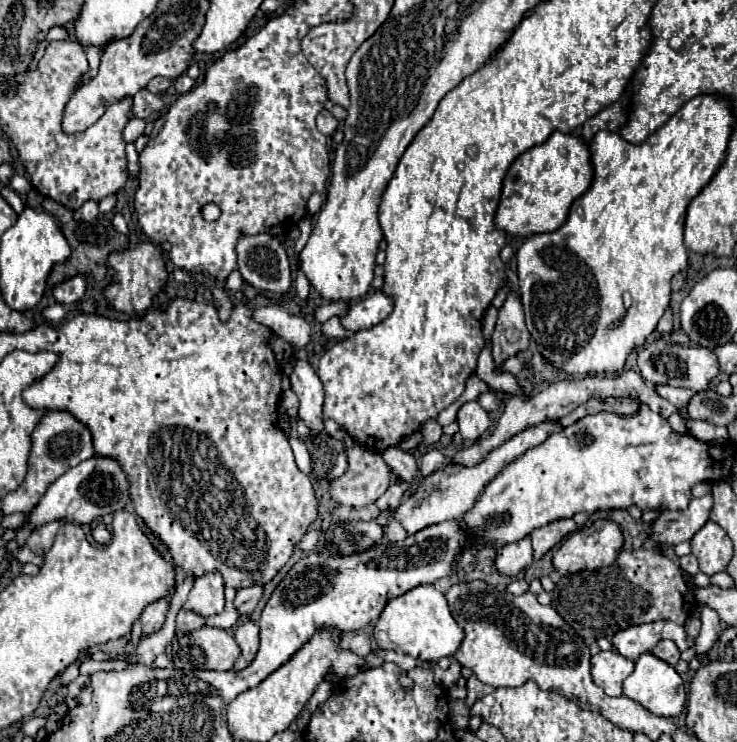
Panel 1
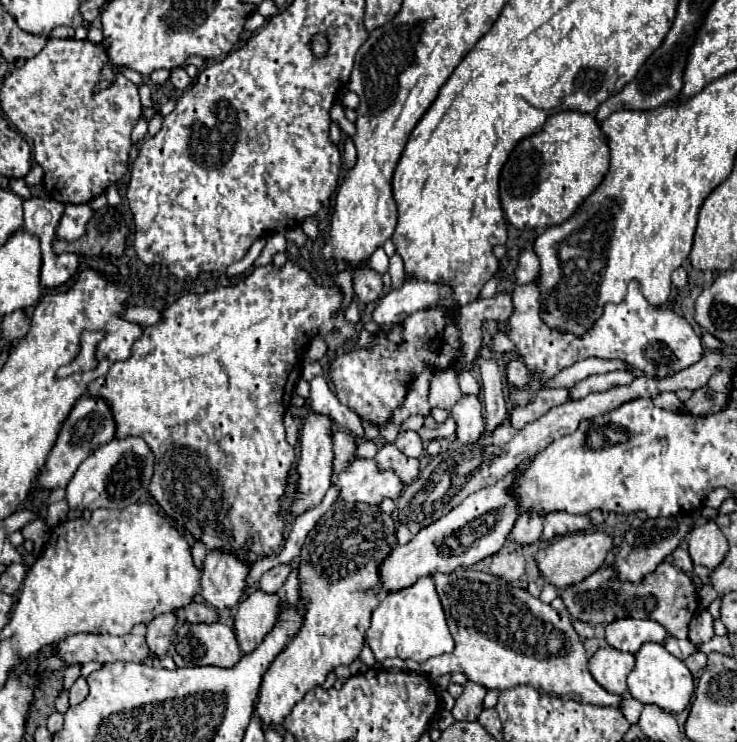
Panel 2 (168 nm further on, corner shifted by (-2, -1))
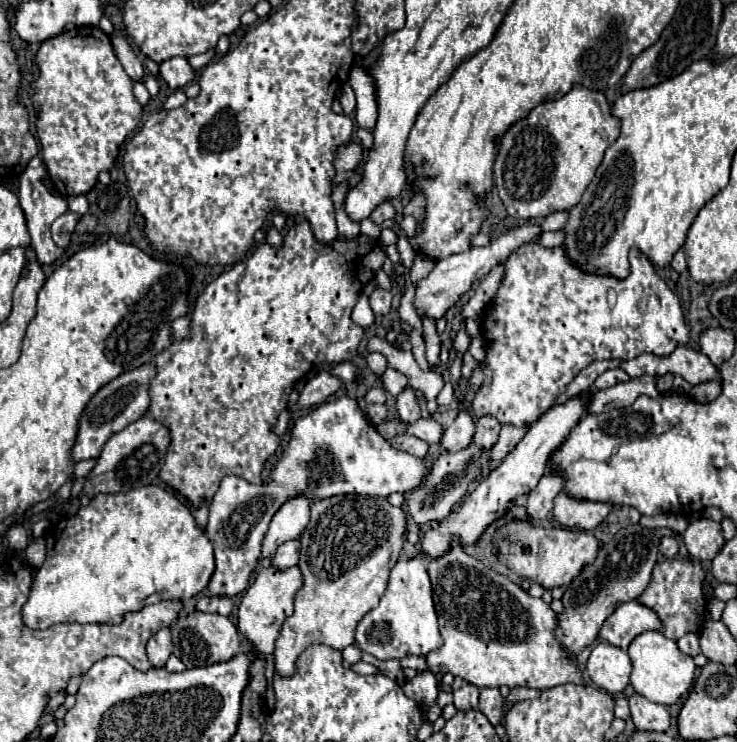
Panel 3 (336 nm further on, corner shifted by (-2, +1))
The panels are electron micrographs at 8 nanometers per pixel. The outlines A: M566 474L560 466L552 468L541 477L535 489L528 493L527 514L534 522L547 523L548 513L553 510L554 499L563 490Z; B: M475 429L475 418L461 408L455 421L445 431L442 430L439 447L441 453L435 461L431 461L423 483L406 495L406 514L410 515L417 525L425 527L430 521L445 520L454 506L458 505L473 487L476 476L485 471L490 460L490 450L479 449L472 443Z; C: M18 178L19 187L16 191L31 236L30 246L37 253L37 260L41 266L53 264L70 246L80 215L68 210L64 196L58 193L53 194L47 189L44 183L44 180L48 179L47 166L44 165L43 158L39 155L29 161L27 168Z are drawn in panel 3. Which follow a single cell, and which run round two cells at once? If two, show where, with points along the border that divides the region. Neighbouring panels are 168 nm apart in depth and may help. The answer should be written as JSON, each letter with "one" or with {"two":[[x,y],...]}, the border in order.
{"A":"one","B":{"two":[[472,443],[454,452],[441,451]]},"C":{"two":[[67,210],[49,227],[52,240],[64,250]]}}

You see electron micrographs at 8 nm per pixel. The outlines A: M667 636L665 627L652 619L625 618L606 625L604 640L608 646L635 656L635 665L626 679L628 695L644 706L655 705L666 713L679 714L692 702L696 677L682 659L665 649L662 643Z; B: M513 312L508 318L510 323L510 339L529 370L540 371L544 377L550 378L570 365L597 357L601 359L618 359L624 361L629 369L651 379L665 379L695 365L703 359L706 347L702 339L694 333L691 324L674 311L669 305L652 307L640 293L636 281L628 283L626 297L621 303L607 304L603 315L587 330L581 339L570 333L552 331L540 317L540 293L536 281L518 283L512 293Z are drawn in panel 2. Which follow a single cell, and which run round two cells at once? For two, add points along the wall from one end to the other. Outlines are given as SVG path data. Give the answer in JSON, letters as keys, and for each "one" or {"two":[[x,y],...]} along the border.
{"A":{"two":[[661,644],[659,642],[647,641],[633,653]]},"B":"one"}

